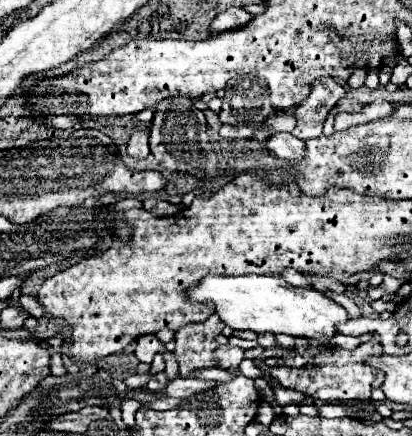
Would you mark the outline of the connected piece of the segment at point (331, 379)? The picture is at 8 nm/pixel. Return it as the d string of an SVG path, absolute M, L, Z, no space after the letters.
M378 342L360 344L354 352L340 350L340 348L324 348L316 356L316 364L312 368L286 368L286 366L272 366L268 372L284 386L298 390L302 394L308 394L322 402L338 402L338 400L370 400L370 392L374 388L380 388L384 382L384 374L376 368L368 366L368 356L374 356L374 352L382 354L382 346Z

